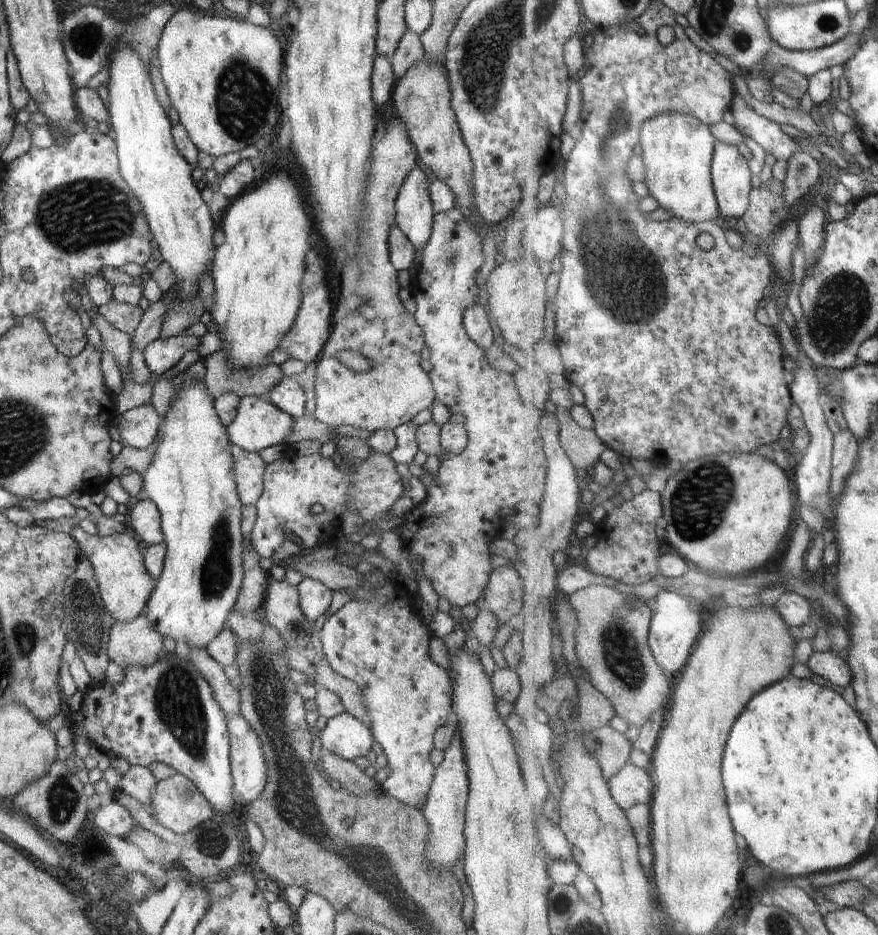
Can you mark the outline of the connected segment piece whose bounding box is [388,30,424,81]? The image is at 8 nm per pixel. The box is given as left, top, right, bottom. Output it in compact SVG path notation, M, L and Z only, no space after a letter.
M407 30L402 35L396 50L388 57L396 81L400 80L415 63L422 60L423 56L420 37Z

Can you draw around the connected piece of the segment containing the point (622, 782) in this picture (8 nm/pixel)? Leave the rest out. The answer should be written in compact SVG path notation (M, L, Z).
M630 762L609 783L614 798L625 811L639 804L650 804L656 790L650 772Z

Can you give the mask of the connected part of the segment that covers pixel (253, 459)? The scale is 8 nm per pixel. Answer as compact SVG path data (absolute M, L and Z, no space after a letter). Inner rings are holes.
M230 445L233 458L233 479L238 498L243 505L256 504L263 491L263 476L267 463L259 453L251 453L236 445Z

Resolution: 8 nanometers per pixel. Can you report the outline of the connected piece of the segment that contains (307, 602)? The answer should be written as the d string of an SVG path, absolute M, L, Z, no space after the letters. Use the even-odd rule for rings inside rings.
M303 577L301 583L295 587L299 594L301 611L314 623L328 610L333 592L310 577Z

